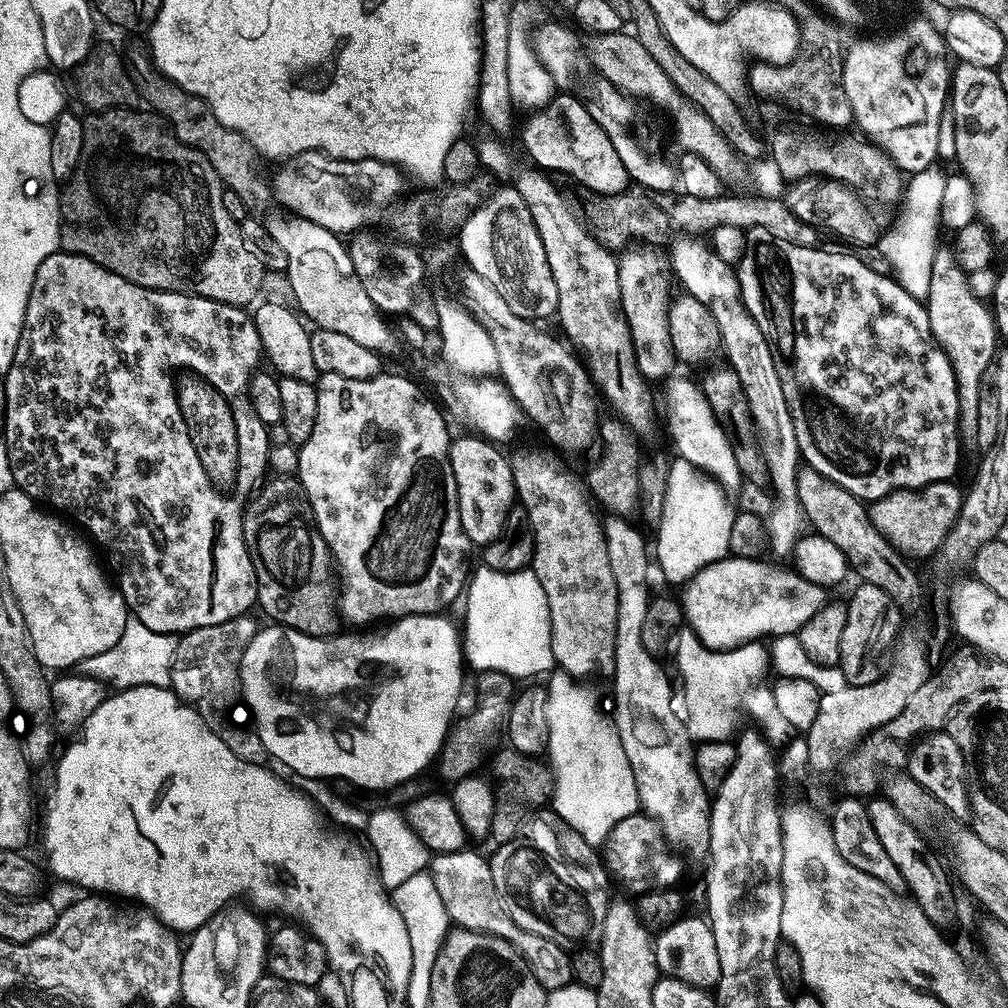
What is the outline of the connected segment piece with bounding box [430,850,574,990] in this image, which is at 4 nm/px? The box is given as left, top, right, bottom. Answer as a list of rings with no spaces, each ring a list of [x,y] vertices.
[[[461,850],[459,852],[441,852],[433,855],[430,861],[430,873],[434,885],[438,888],[442,905],[453,925],[469,928],[471,932],[489,932],[515,944],[518,951],[528,961],[536,980],[545,990],[564,988],[573,983],[572,961],[561,945],[542,938],[538,934],[520,931],[520,927],[510,918],[505,910],[492,877],[492,865],[483,860],[476,852]]]

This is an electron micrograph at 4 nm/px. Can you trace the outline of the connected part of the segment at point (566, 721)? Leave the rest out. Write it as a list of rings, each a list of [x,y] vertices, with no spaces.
[[[563,670],[554,672],[547,677],[549,678],[548,682],[546,681],[548,701],[545,703],[546,720],[549,722],[546,760],[554,777],[550,808],[557,817],[578,831],[586,842],[593,846],[600,846],[605,843],[618,822],[641,811],[640,791],[613,717],[609,713],[607,716],[600,709],[595,694],[584,685],[587,683],[581,682],[569,672]]]

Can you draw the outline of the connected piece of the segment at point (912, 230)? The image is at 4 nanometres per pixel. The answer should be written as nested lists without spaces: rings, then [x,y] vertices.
[[[935,164],[909,177],[902,196],[904,206],[890,231],[882,238],[880,236],[876,244],[881,256],[892,266],[895,279],[905,286],[920,284],[926,288],[929,284],[938,247],[936,228],[939,230],[942,193],[948,177],[940,167]]]

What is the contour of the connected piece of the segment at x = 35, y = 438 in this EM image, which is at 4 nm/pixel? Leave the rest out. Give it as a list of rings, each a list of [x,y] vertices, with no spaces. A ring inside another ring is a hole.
[[[63,250],[50,254],[50,258],[46,258],[46,262],[38,266],[38,274],[34,274],[34,286],[30,286],[30,298],[26,302],[22,338],[18,342],[14,362],[3,377],[4,440],[8,443],[8,464],[12,467],[11,483],[33,500],[45,505],[53,504],[48,506],[53,509],[61,508],[56,510],[61,513],[69,512],[84,520],[85,526],[92,531],[91,539],[108,551],[115,583],[134,619],[150,630],[183,634],[202,626],[218,626],[218,622],[251,613],[251,608],[257,603],[256,571],[252,565],[252,553],[248,550],[248,543],[244,541],[243,515],[240,510],[236,510],[235,502],[227,500],[224,497],[227,495],[214,487],[210,478],[206,478],[206,470],[202,470],[202,462],[198,462],[194,442],[180,413],[176,401],[174,368],[164,364],[164,308],[180,308],[180,324],[248,324],[253,317],[243,307],[235,304],[229,304],[227,308],[216,308],[216,302],[204,304],[206,298],[201,296],[190,296],[182,292],[156,296],[156,293],[158,290],[138,286],[90,262],[90,258],[75,256],[73,252]]]

